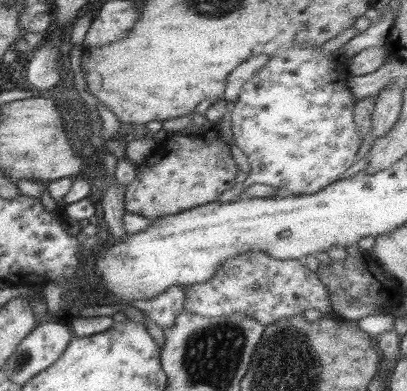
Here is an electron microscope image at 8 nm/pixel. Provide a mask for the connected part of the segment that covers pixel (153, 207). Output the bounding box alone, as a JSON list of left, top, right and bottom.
[124,122,237,220]

